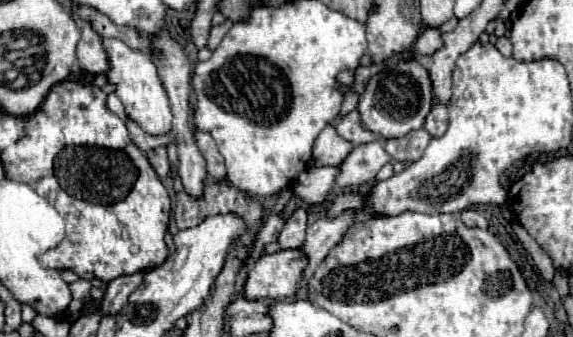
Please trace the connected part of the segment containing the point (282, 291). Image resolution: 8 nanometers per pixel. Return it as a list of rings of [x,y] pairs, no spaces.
[[[302,249],[276,251],[262,255],[246,279],[246,297],[248,299],[294,299],[298,285],[302,281],[302,271],[306,269],[308,259]]]

